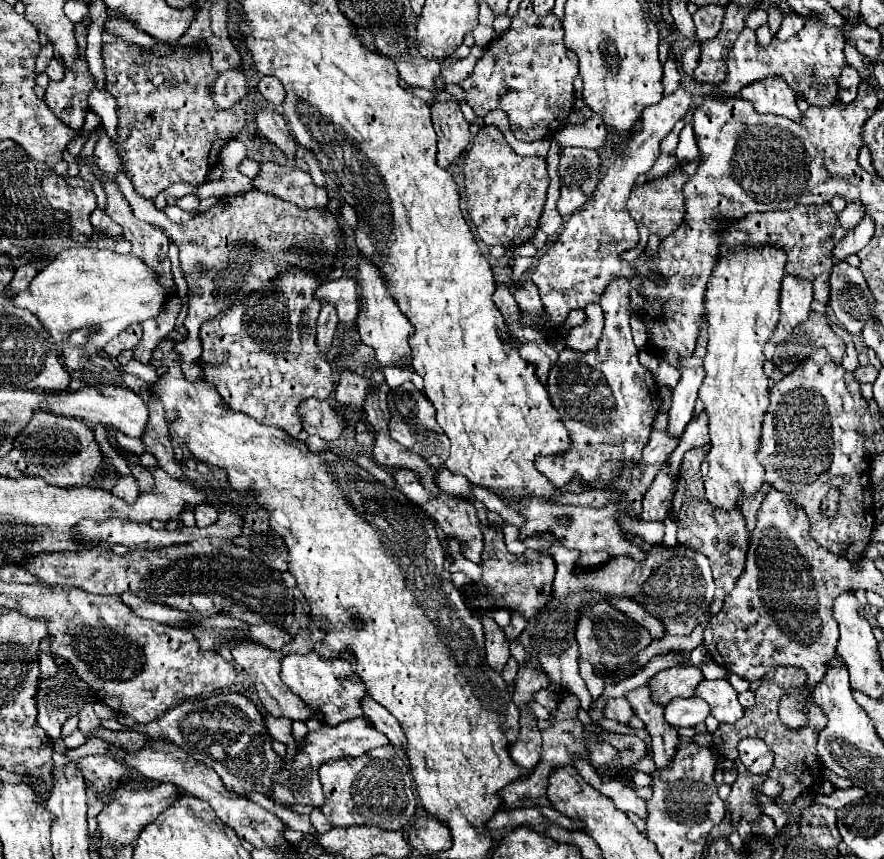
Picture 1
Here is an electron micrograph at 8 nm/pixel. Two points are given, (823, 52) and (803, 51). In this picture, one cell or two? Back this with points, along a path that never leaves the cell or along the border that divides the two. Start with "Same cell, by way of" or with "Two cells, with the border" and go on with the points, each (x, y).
Same cell, by way of (813, 59)

